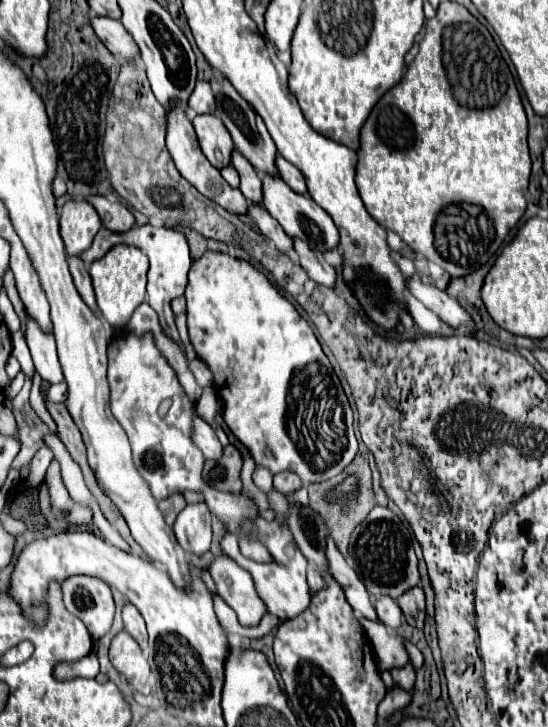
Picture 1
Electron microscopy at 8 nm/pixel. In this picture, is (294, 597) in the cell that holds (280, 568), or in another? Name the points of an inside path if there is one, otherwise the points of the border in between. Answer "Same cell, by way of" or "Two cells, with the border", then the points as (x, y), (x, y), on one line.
Same cell, by way of (285, 583)

